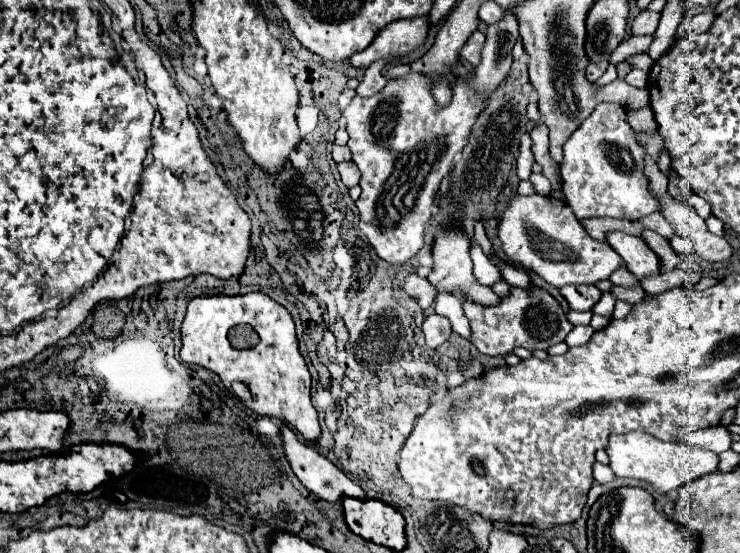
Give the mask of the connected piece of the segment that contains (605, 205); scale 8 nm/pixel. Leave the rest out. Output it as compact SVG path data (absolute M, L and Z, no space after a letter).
M602 102L594 108L594 112L578 126L578 130L568 138L564 144L564 160L560 164L562 174L562 192L574 210L576 218L598 218L598 216L610 216L610 218L624 218L624 220L640 220L642 216L648 216L650 212L658 210L658 202L648 192L648 178L642 172L642 156L644 150L636 142L632 128L626 122L626 110L618 104Z

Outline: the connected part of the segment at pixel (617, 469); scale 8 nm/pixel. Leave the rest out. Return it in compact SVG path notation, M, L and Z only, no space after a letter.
M642 430L610 436L610 444L608 444L606 452L610 456L610 468L614 470L616 476L644 480L662 494L666 494L670 490L678 490L680 486L688 484L690 480L696 480L718 468L716 452L710 452L710 450L704 450L700 446L692 446L686 442L662 442Z

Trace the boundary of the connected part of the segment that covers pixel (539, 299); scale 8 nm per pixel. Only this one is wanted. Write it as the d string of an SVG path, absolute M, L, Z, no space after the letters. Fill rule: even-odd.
M510 286L508 296L500 298L500 304L496 306L480 306L472 300L464 298L464 314L470 320L472 336L470 342L488 356L498 354L510 354L514 348L524 346L528 350L548 350L552 344L558 344L566 338L566 334L572 330L570 320L566 318L564 310L560 310L560 304L554 296L550 296L540 286L530 286L528 290Z

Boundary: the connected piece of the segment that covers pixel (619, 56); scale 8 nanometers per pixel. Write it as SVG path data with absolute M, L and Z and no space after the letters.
M632 36L632 38L626 38L610 56L610 62L612 64L620 64L626 56L630 54L638 54L638 52L648 52L650 44L654 42L654 36Z

